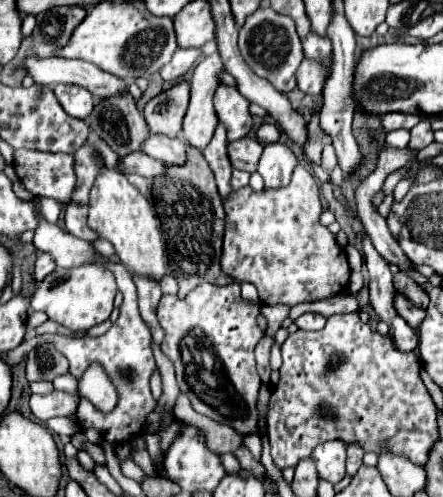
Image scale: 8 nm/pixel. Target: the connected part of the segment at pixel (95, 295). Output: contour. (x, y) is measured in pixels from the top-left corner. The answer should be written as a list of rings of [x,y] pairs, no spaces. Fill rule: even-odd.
[[[88,263],[74,269],[58,267],[36,287],[32,295],[32,309],[44,311],[52,321],[70,331],[88,331],[110,317],[116,291],[118,289],[112,281],[112,273],[98,263]]]

